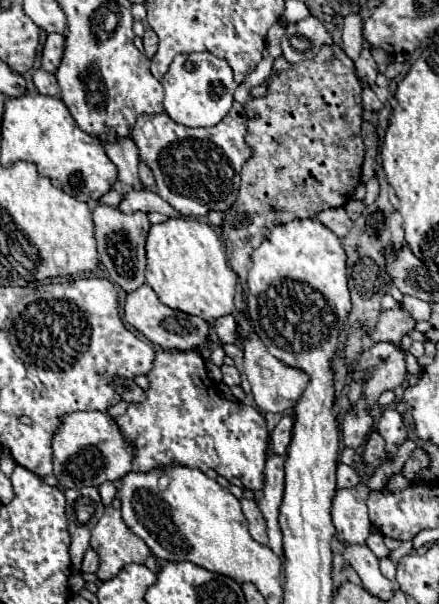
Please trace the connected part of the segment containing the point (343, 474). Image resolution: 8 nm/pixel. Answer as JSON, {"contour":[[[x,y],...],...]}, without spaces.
{"contour":[[[343,463],[337,467],[337,487],[353,487],[359,481],[361,481],[361,477],[353,467],[343,465]]]}

